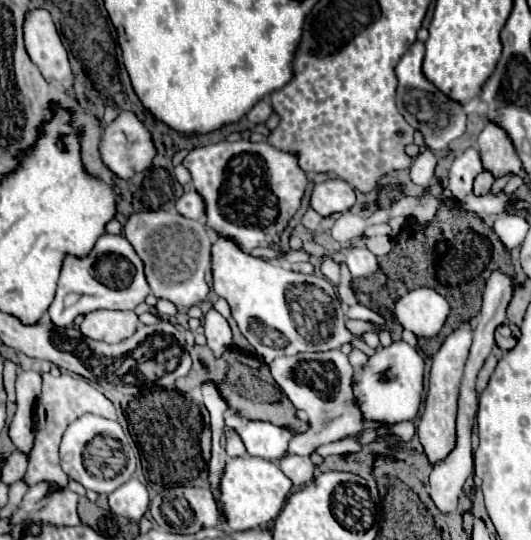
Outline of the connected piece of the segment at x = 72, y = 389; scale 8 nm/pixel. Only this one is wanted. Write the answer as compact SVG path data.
M43 373L43 393L37 401L35 411L43 413L43 427L35 427L35 445L31 447L29 453L29 467L27 473L23 475L23 481L33 487L41 481L49 483L55 489L63 489L69 483L69 477L63 473L61 465L59 465L59 439L63 435L63 431L67 429L67 425L71 421L75 421L77 417L85 415L85 413L93 413L93 415L101 415L105 419L115 419L115 407L113 403L95 387L91 387L83 377L73 377L69 373L61 373L59 377L53 377L51 373Z

